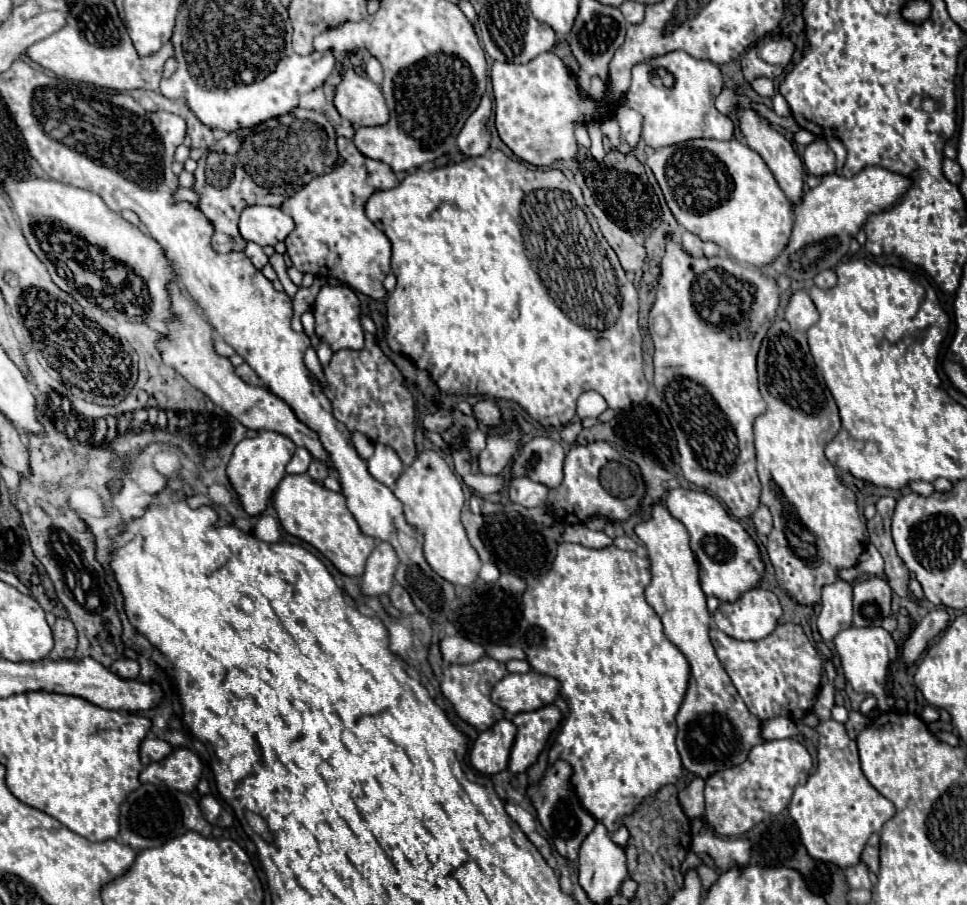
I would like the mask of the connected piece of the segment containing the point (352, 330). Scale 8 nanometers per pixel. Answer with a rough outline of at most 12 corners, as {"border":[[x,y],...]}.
{"border":[[321,287],[311,311],[333,351],[361,349],[357,295]]}

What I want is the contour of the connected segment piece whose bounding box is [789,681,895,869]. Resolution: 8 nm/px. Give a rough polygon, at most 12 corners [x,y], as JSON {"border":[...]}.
{"border":[[815,703],[817,771],[789,815],[809,855],[845,869],[895,805],[863,775],[857,743]]}

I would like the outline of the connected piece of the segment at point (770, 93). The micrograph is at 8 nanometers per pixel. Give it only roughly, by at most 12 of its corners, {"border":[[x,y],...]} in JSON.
{"border":[[759,77],[751,83],[763,98],[775,95],[773,81]]}

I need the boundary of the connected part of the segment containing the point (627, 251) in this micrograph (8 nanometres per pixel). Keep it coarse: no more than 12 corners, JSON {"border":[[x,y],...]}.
{"border":[[591,205],[599,229],[625,271],[645,261],[645,247]]}

